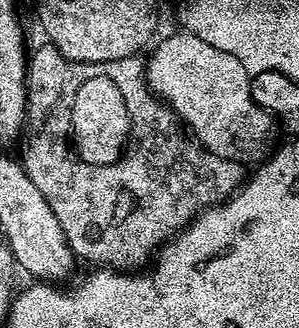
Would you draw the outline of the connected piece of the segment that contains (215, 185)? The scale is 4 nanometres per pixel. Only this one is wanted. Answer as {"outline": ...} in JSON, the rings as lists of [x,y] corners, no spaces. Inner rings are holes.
{"outline":[[[43,46],[36,52],[33,50],[28,60],[28,115],[24,118],[22,138],[18,143],[18,160],[42,196],[46,197],[46,202],[62,225],[66,241],[76,257],[81,260],[89,259],[96,263],[92,265],[99,265],[104,269],[125,273],[139,272],[145,266],[143,263],[148,259],[148,251],[159,252],[169,239],[176,238],[205,207],[215,207],[239,191],[246,178],[245,164],[205,151],[192,138],[172,108],[148,90],[143,62],[136,63],[138,61],[131,58],[106,64],[73,63],[72,60],[65,59],[56,47]],[[92,75],[105,75],[123,86],[132,122],[124,154],[118,161],[106,165],[82,161],[74,153],[69,139],[74,93],[78,93],[78,85],[82,85],[82,81]]]}

